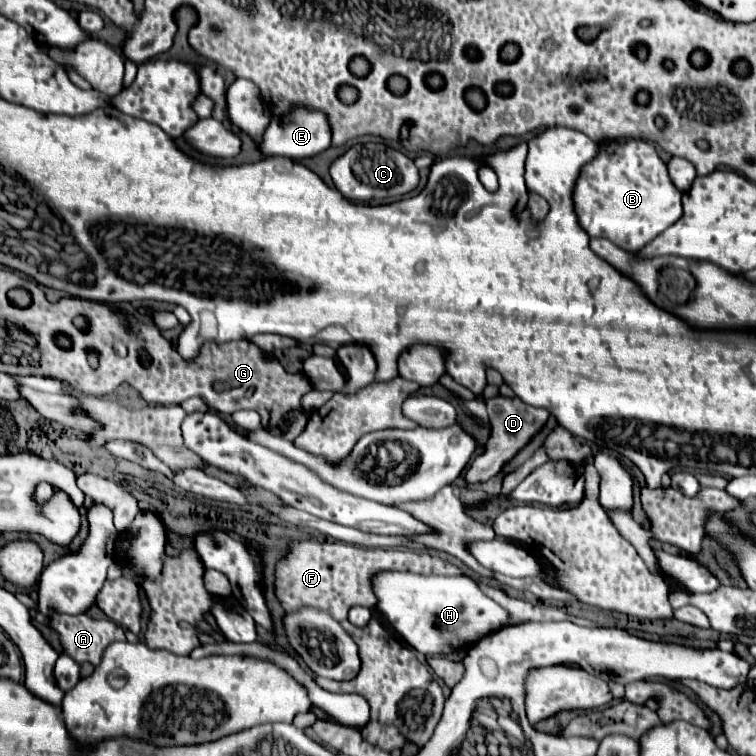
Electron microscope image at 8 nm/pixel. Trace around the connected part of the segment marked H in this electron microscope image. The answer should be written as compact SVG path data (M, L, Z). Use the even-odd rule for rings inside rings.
M379 573L372 579L373 591L378 598L377 610L405 643L425 657L449 655L453 651L471 647L483 637L509 627L509 613L489 599L465 575L415 575L415 573Z

